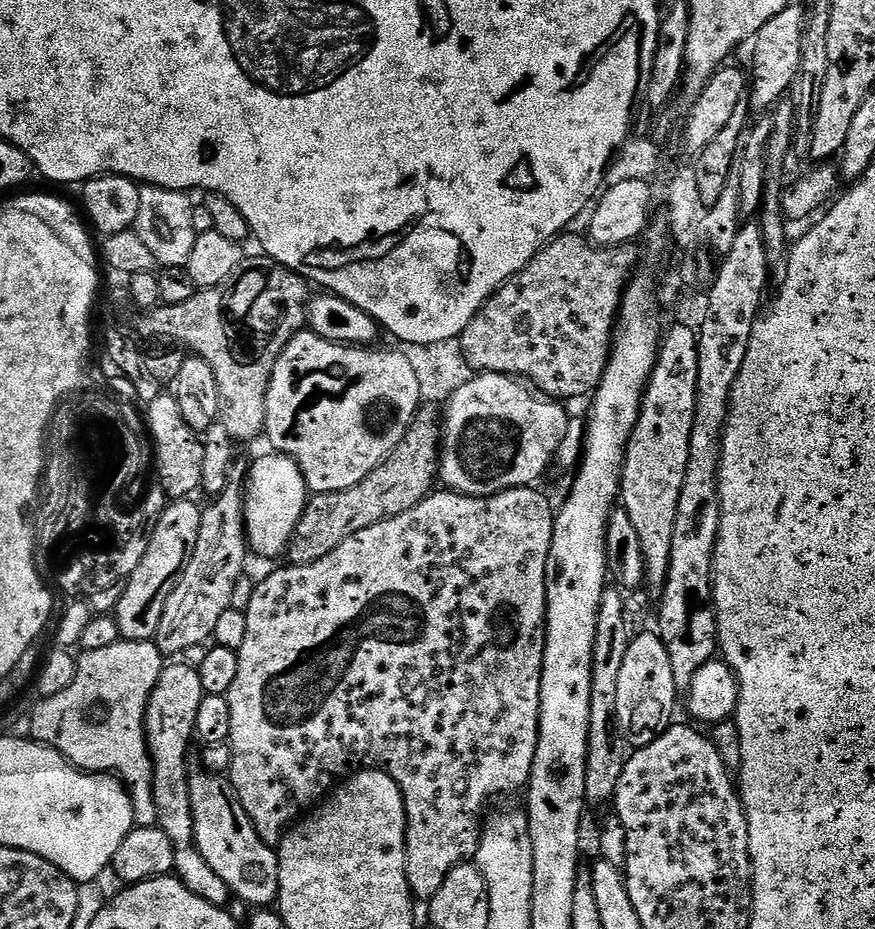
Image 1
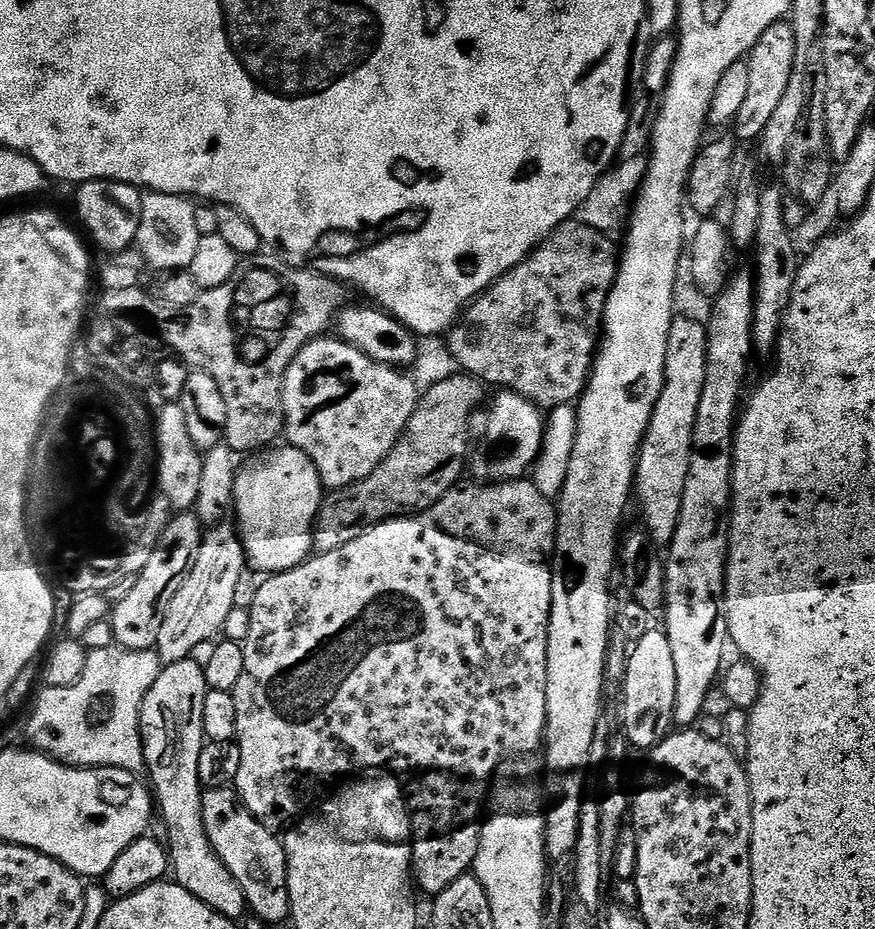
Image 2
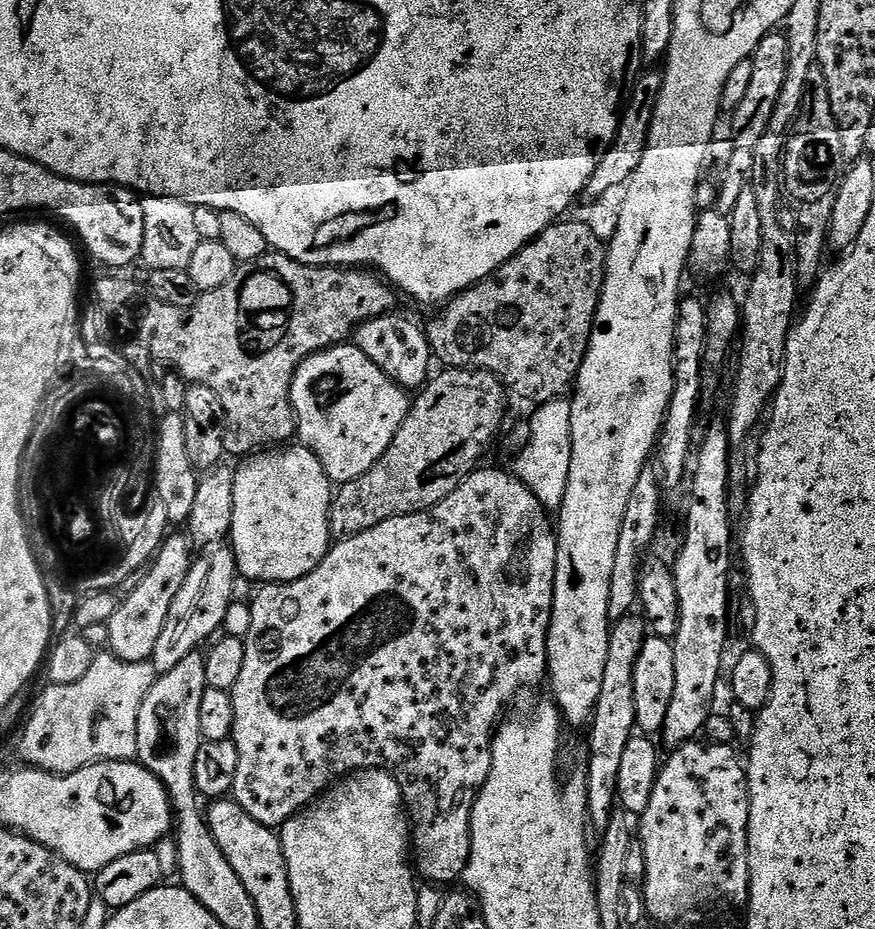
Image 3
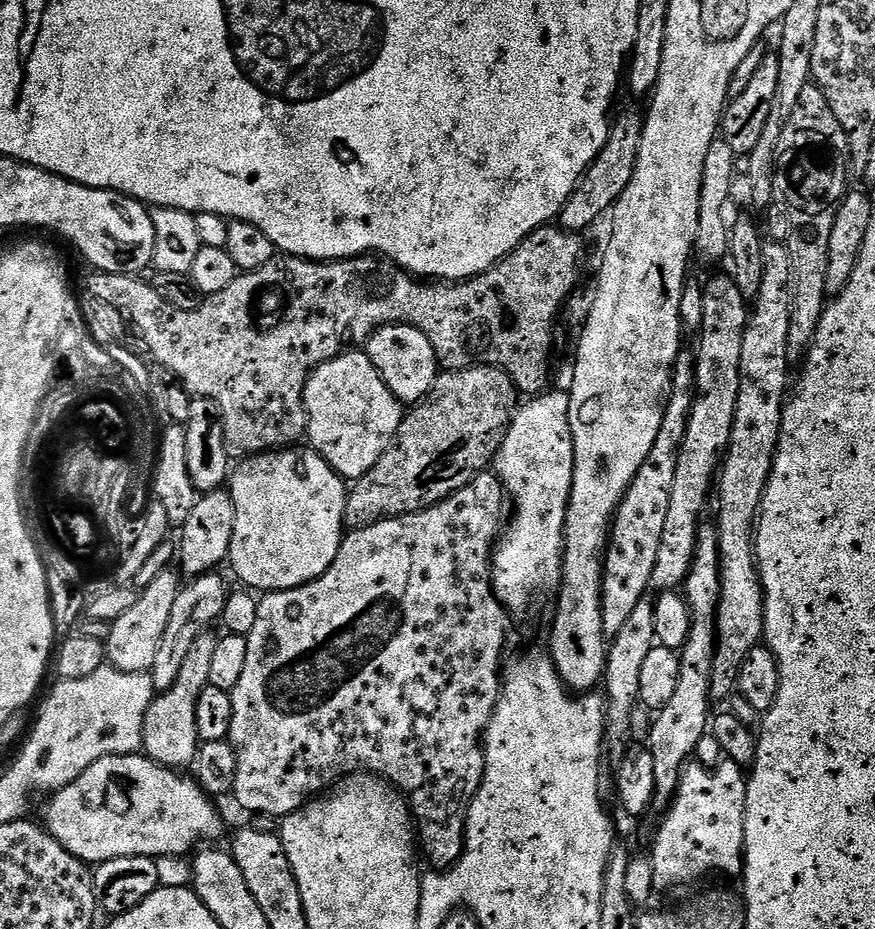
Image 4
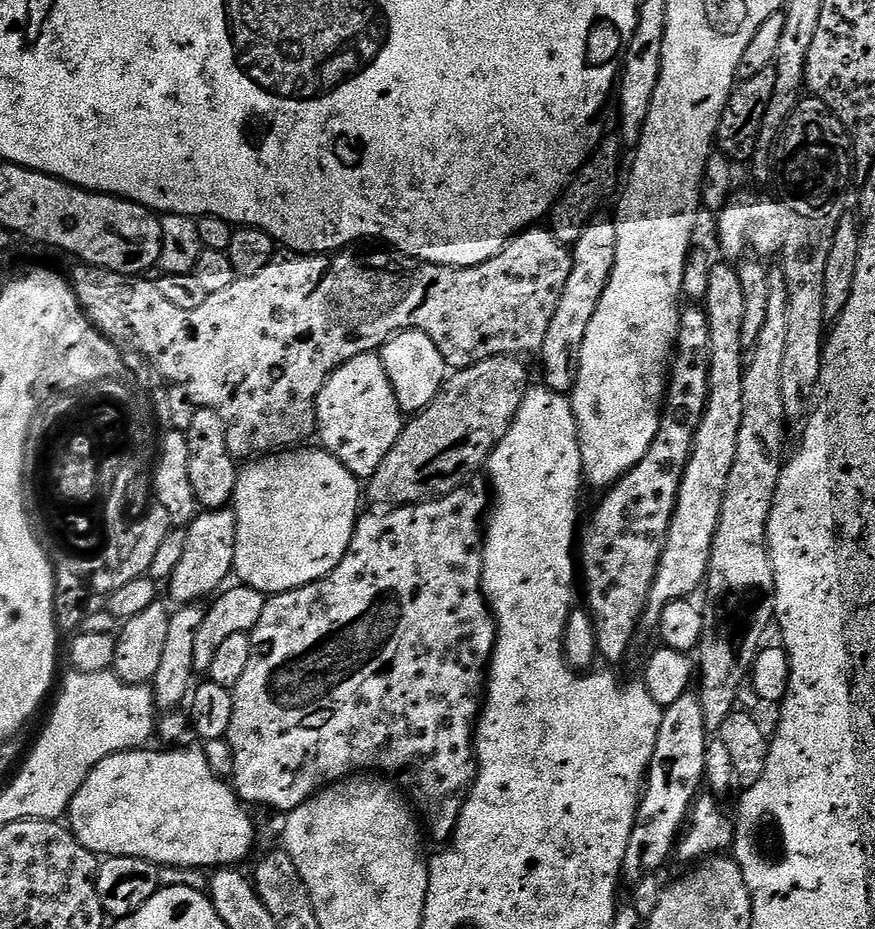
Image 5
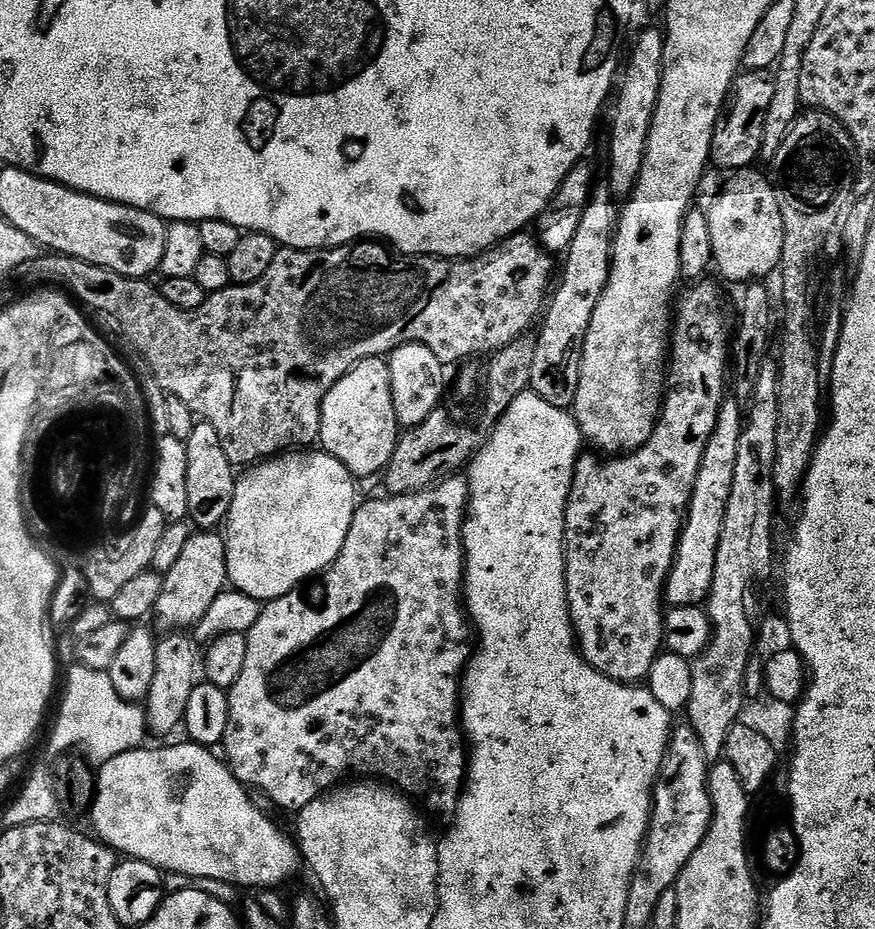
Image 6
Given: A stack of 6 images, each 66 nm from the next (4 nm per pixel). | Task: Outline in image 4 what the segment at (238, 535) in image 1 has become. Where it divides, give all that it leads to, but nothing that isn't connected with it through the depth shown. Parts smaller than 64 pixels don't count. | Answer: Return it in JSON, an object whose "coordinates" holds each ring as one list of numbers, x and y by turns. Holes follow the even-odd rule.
{"coordinates":[[209,574,195,577,185,583,178,594,178,602,174,602,174,611,170,613,170,623,166,625,166,634,162,637,162,647,158,650,156,661,150,673,152,687,157,693,162,693,182,674,182,662,190,646,194,646,194,638,209,631,215,620,219,621,224,614,224,603,227,602,230,592,224,589,224,580,220,574]]}

